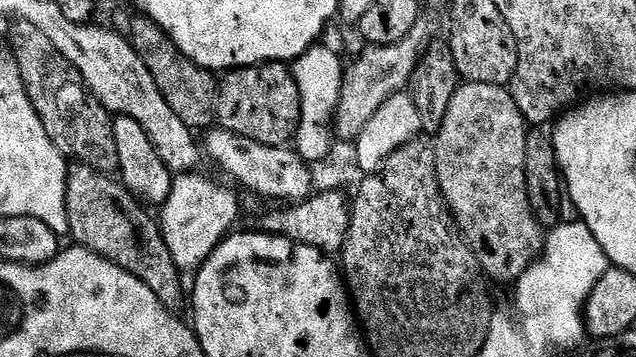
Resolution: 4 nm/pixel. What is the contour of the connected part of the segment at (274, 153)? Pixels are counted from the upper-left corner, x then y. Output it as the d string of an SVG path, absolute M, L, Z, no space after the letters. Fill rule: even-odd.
M219 125L213 126L205 135L208 136L202 139L203 154L207 158L209 155L230 178L237 179L246 190L254 191L266 199L282 199L278 201L303 201L313 194L313 168L291 146L262 145Z

